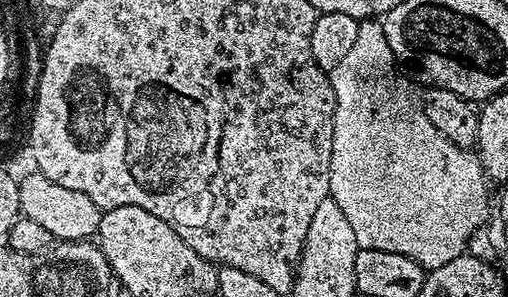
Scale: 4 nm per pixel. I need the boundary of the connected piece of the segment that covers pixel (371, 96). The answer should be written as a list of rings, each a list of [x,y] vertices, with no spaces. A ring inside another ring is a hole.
[[[364,19],[349,54],[330,71],[335,94],[333,117],[333,161],[329,165],[330,199],[341,205],[341,213],[357,236],[360,249],[381,249],[413,257],[430,269],[449,265],[453,257],[468,250],[467,242],[487,219],[489,180],[474,150],[458,147],[425,117],[422,102],[411,92],[413,83],[401,73],[385,41],[382,22]]]

